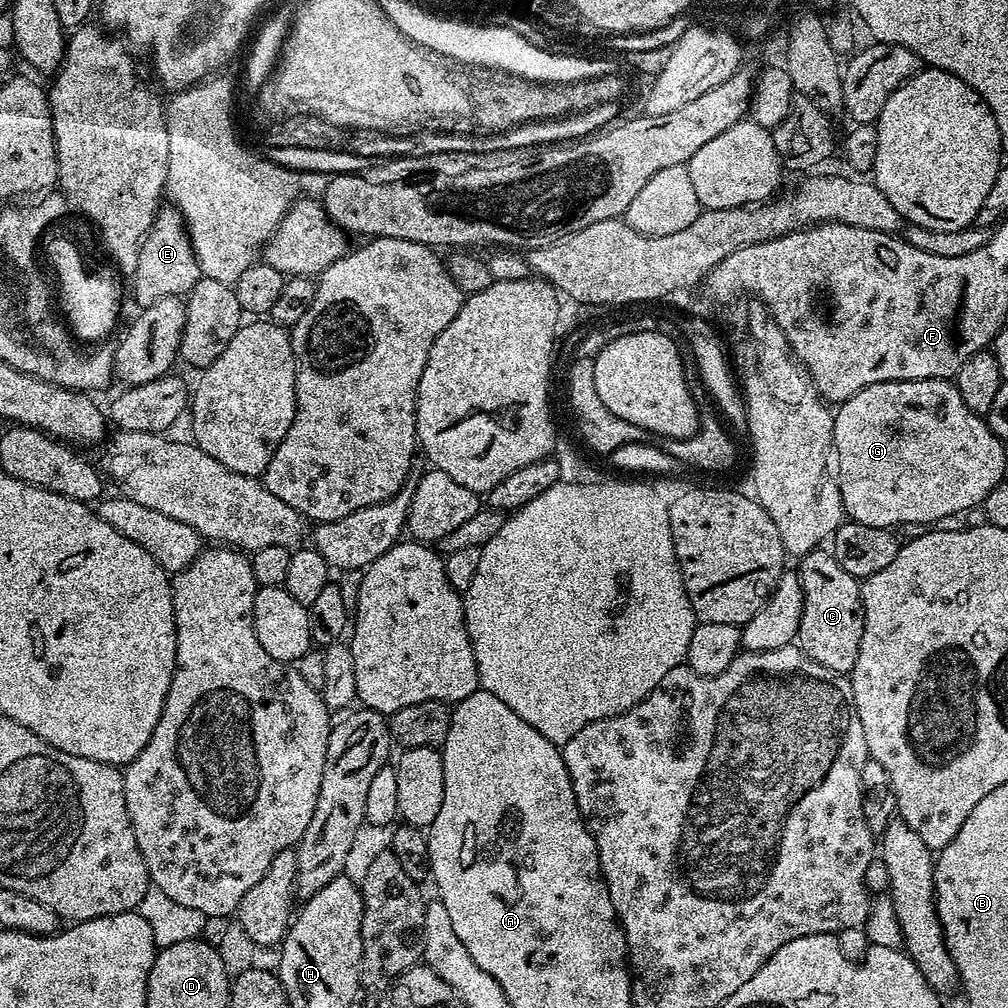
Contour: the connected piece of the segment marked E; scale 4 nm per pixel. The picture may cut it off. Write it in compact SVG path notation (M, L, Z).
M175 206L167 207L161 207L157 211L148 233L145 234L140 244L136 274L130 280L134 286L136 304L140 308L154 306L154 302L162 302L162 298L183 297L202 279L198 258L192 249L182 214Z

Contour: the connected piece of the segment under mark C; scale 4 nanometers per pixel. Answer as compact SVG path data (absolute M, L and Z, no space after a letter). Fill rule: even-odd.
M823 547L799 557L798 564L798 575L804 595L798 647L807 656L814 658L814 662L826 666L826 670L841 674L851 673L854 662L858 662L858 646L862 646L864 629L861 581L848 574L832 552Z

